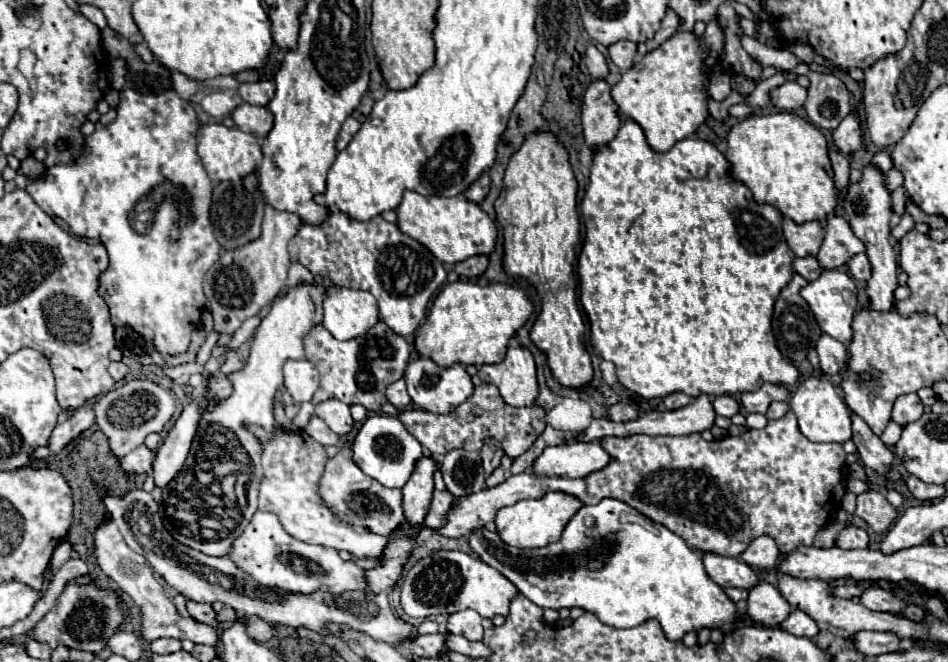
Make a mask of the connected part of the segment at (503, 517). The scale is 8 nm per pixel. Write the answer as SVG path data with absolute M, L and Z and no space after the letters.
M547 492L543 498L519 500L513 506L499 510L495 524L501 540L515 548L539 548L559 540L559 534L567 526L567 522L575 516L575 512L583 506L583 502L565 492Z

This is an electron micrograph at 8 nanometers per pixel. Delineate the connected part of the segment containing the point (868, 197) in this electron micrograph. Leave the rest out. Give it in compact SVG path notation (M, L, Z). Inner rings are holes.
M867 164L861 170L861 182L857 184L849 184L847 192L843 196L843 208L845 208L845 218L851 226L851 230L855 232L855 236L865 244L867 248L867 256L871 262L871 270L873 276L867 282L867 296L869 296L869 306L873 310L889 310L893 306L893 292L897 288L897 258L895 258L895 250L889 242L891 236L891 228L889 228L889 220L893 216L893 204L891 204L891 192L887 190L885 182L887 176L885 172L881 172L875 164Z

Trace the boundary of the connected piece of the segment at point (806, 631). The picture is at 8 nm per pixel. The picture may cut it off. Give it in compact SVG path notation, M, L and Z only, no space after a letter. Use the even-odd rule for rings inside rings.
M793 610L789 614L789 618L779 624L779 628L789 634L795 634L795 636L815 636L819 632L815 620L801 610Z

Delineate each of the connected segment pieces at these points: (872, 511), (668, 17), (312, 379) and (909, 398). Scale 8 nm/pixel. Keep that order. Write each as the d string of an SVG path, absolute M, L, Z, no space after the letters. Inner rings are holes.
M869 490L865 494L859 494L857 496L857 510L853 514L847 514L847 512L839 512L837 520L841 524L849 522L853 516L861 518L867 522L869 530L873 532L887 532L887 528L897 520L897 508L891 506L885 496L881 496L879 492L875 490Z
M667 10L663 22L661 22L661 28L657 30L657 34L653 36L653 40L647 40L645 44L638 45L638 51L642 51L640 54L644 55L651 50L655 50L657 46L661 46L665 40L669 40L675 32L675 26L679 26L679 22L675 22L675 14L671 14L671 10ZM647 46L647 50L646 50Z
M287 360L283 366L285 390L297 404L309 402L319 388L319 372L309 360Z
M905 394L903 398L897 398L895 400L895 406L893 406L893 422L897 422L901 428L911 424L911 422L917 422L923 414L923 404L919 400L917 394Z

